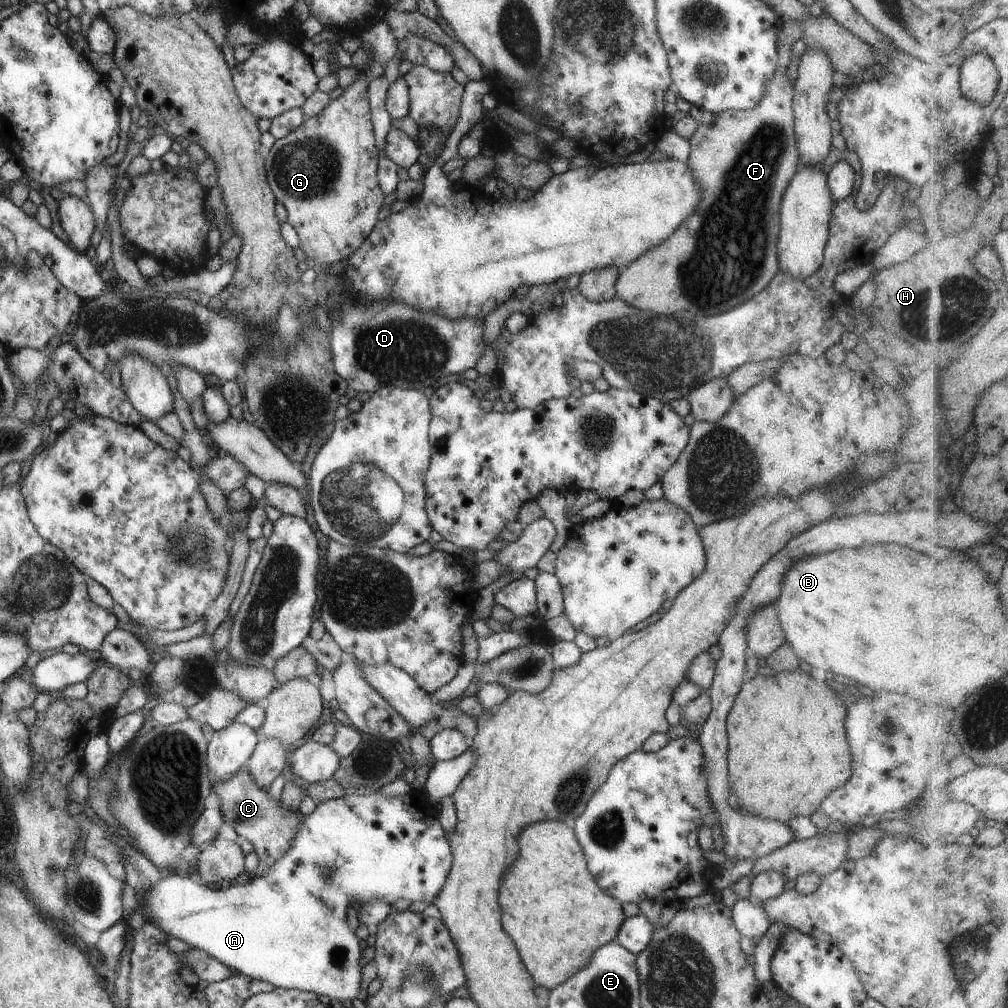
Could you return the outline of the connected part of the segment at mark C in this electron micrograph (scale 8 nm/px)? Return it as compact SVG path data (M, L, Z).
M243 767L225 782L212 782L211 789L219 799L222 819L229 822L234 832L253 845L258 863L251 875L263 876L275 860L279 860L293 844L293 836L299 830L302 815L296 810L285 810L279 800L267 796L267 789L257 788L249 772Z

